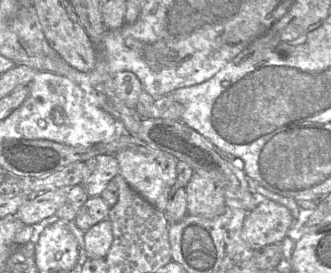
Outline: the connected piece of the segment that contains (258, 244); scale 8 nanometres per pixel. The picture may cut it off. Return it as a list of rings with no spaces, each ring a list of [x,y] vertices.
[[[254,195],[257,205],[248,212],[242,227],[242,238],[252,250],[280,244],[295,222],[290,210],[272,200]]]

